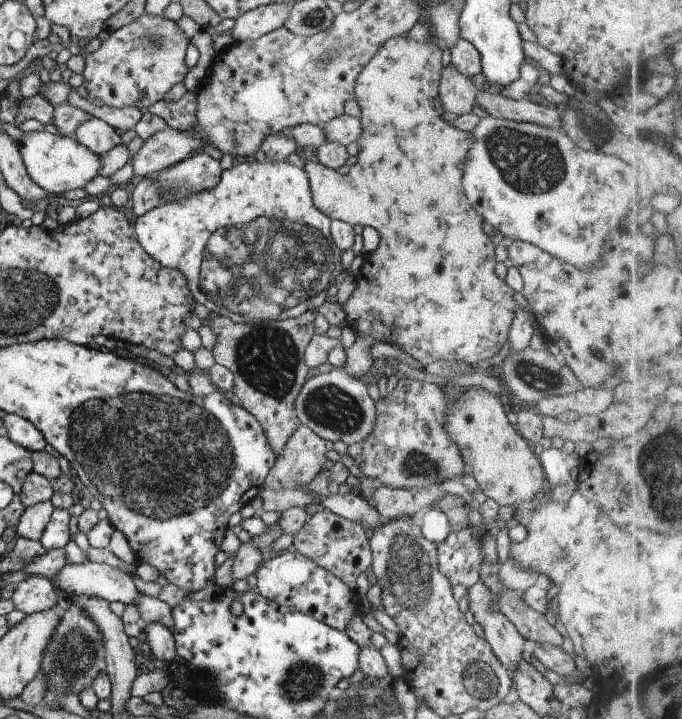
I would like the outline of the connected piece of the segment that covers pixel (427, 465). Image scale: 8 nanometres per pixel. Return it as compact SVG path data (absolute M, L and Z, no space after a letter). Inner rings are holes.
M399 377L394 390L382 392L378 402L374 403L374 422L371 433L357 443L347 445L347 455L359 467L366 478L379 481L381 485L413 490L435 487L442 481L461 477L467 473L465 464L456 444L444 432L447 400L438 380L412 380L410 377Z

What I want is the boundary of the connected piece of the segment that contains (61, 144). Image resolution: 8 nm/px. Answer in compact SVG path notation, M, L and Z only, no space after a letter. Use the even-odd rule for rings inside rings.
M45 131L25 132L15 144L26 176L47 194L60 195L76 188L81 189L97 175L98 156L87 151L87 148L78 144L71 136L63 137Z

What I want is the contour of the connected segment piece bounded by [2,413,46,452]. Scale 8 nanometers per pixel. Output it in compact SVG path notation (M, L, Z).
M7 413L3 420L3 427L7 431L7 439L27 451L43 451L45 442L36 427L26 419Z

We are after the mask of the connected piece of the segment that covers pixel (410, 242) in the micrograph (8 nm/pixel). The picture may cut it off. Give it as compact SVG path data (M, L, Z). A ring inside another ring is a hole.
M403 35L388 39L377 50L377 53L369 60L368 64L359 72L354 85L354 100L359 106L358 118L362 123L361 135L355 140L358 144L357 162L349 168L345 175L338 175L332 169L323 168L318 162L305 162L304 172L308 181L312 206L319 210L330 221L342 221L349 225L362 225L373 228L379 234L379 245L370 254L364 255L364 262L360 270L355 273L355 290L345 300L344 304L339 304L345 313L345 325L362 337L370 337L374 342L380 341L389 344L396 344L401 351L407 353L415 361L425 366L435 361L457 362L469 365L478 361L483 361L498 354L501 345L506 342L508 329L513 321L516 303L513 300L513 290L509 289L504 280L499 280L494 274L494 267L497 262L493 259L495 247L490 242L490 238L483 233L480 224L483 220L469 210L468 201L462 194L460 179L462 167L468 149L470 148L472 137L470 132L461 131L450 126L450 122L443 120L437 88L440 80L440 73L443 68L440 64L442 52L432 43L404 38Z

